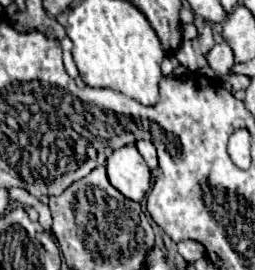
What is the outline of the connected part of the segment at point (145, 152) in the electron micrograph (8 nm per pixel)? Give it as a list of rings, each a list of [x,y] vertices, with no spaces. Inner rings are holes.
[[[142,140],[140,146],[138,146],[138,152],[142,154],[142,158],[146,160],[146,164],[150,166],[150,170],[158,168],[158,158],[156,158],[156,148],[150,140]]]

